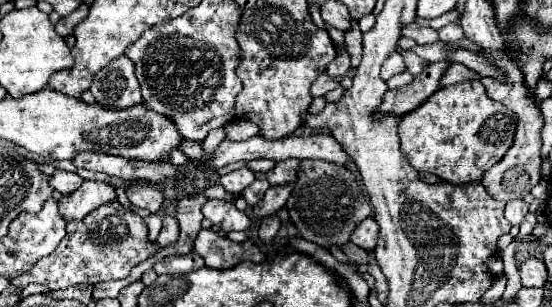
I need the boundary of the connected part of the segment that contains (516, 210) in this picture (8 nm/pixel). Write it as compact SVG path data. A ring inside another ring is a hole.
M509 201L507 205L505 205L505 217L513 223L513 225L521 225L521 221L523 221L523 217L527 215L527 211L529 211L529 207L527 207L527 203L525 201Z

